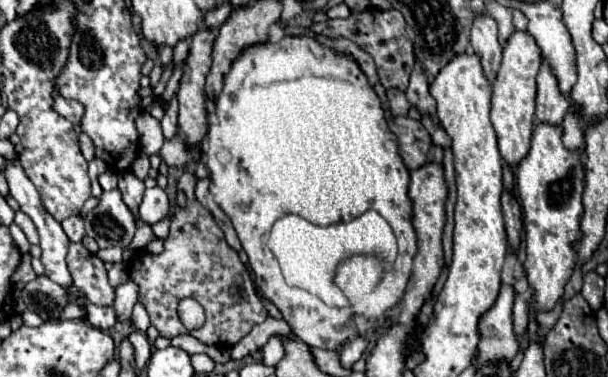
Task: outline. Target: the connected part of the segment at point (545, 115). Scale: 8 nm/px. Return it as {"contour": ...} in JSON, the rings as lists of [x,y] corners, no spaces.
{"contour":[[[541,57],[541,67],[537,73],[537,111],[535,111],[537,119],[535,121],[561,125],[561,121],[569,109],[571,109],[571,103],[559,91],[557,77],[553,75],[549,61],[545,57]]]}

